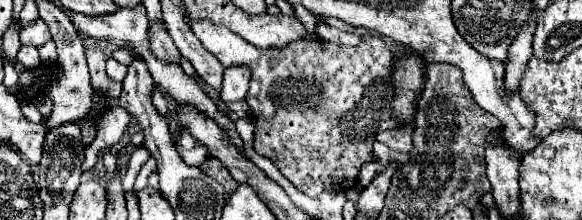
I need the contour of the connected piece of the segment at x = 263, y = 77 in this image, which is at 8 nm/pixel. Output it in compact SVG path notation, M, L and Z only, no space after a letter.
M189 20L191 32L223 66L245 64L251 68L251 88L247 92L247 104L255 122L257 154L269 158L279 172L303 194L315 198L325 190L349 190L355 186L359 170L365 162L373 162L373 142L377 132L397 128L401 120L393 116L391 102L395 88L391 80L393 54L387 44L375 36L365 34L359 46L341 46L325 40L293 42L283 50L255 48L247 40L239 38L231 30L211 24L209 20Z

